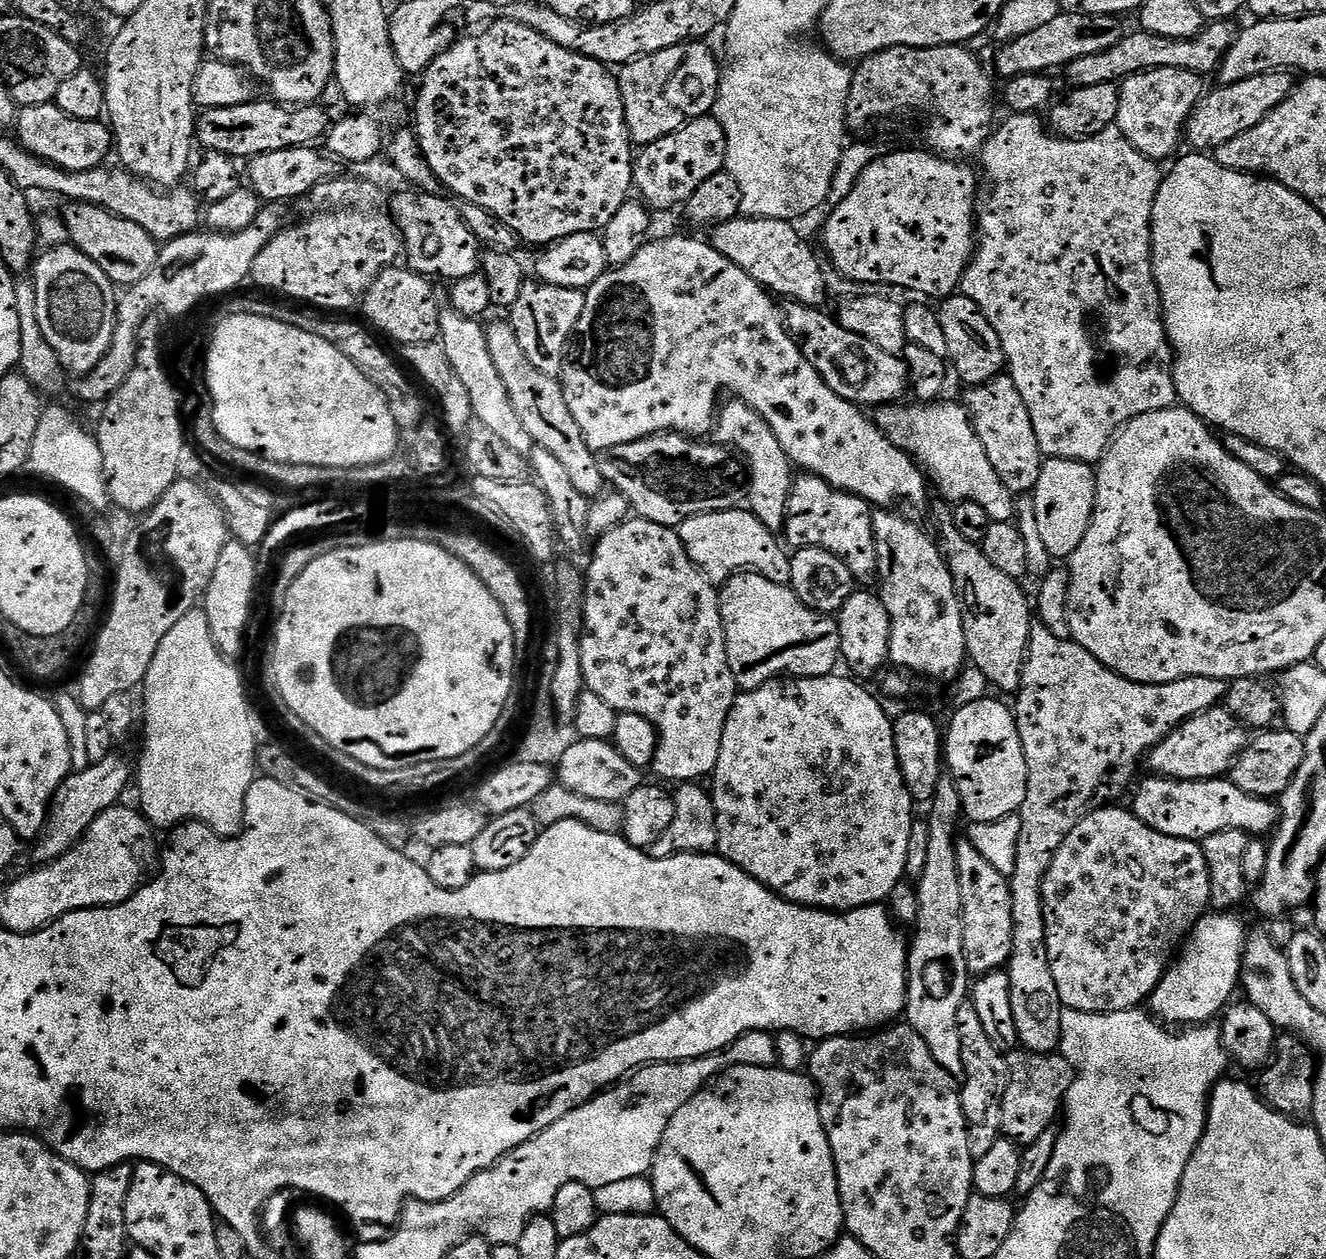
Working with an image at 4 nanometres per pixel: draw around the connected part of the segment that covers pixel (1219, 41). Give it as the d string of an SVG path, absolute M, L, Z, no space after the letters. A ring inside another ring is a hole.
M1213 20L1205 23L1204 31L1189 40L1186 38L1166 38L1162 34L1154 34L1143 30L1129 31L1122 42L1118 42L1118 46L1110 46L1110 50L1102 50L1102 54L1089 54L1087 58L1078 58L1074 62L1070 62L1066 69L1069 85L1072 88L1102 86L1103 84L1119 85L1128 76L1133 76L1139 72L1149 72L1150 70L1162 70L1163 68L1190 70L1201 78L1208 78L1211 72L1213 75L1219 69L1220 63L1224 60L1224 55L1230 50L1232 43L1236 41L1238 28L1237 25L1234 25L1235 23L1232 20Z

